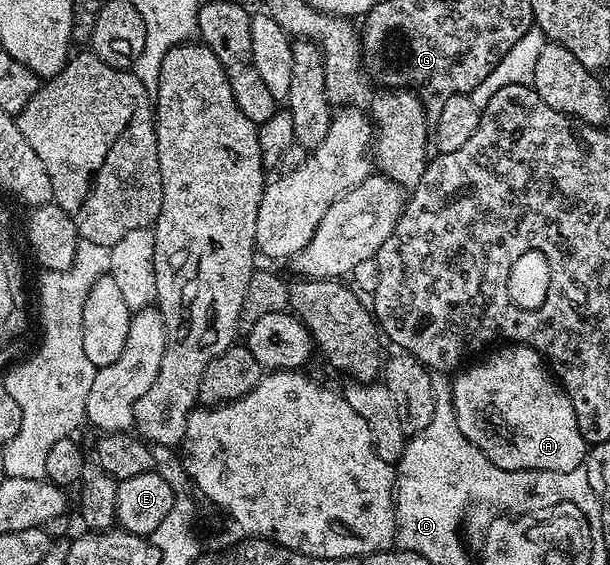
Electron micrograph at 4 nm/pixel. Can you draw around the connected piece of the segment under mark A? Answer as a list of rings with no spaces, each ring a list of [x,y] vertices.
[[[515,343],[498,346],[497,349],[494,355],[486,354],[482,363],[477,363],[474,367],[466,366],[456,376],[458,379],[452,380],[453,408],[459,433],[463,433],[463,437],[467,437],[467,441],[471,441],[495,465],[499,465],[499,469],[565,472],[578,470],[587,458],[587,444],[583,433],[579,433],[575,409],[567,392],[561,388],[561,384],[551,374],[545,360],[535,348]]]

